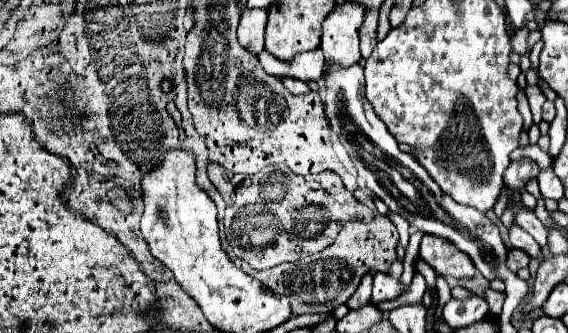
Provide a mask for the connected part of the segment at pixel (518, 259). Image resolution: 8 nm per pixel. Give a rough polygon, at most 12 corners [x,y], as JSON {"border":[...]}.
{"border":[[508,250],[506,265],[518,272],[528,267],[531,258],[526,252]]}

